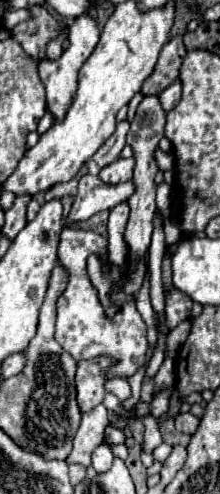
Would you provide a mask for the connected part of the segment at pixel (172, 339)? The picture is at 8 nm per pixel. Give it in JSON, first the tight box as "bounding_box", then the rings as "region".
{"bounding_box":[168,321,190,355],"region":[[[182,321],[176,329],[168,333],[168,355],[170,355],[170,349],[178,349],[186,341],[188,333],[190,333],[190,321]]]}

